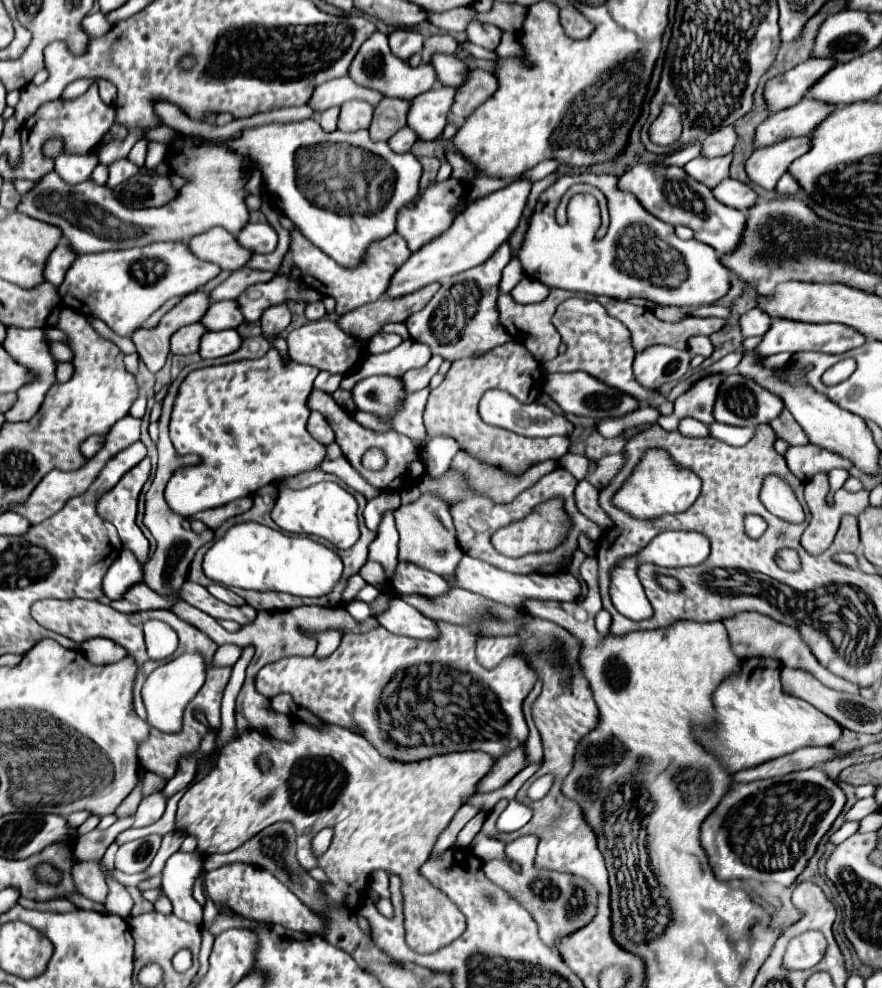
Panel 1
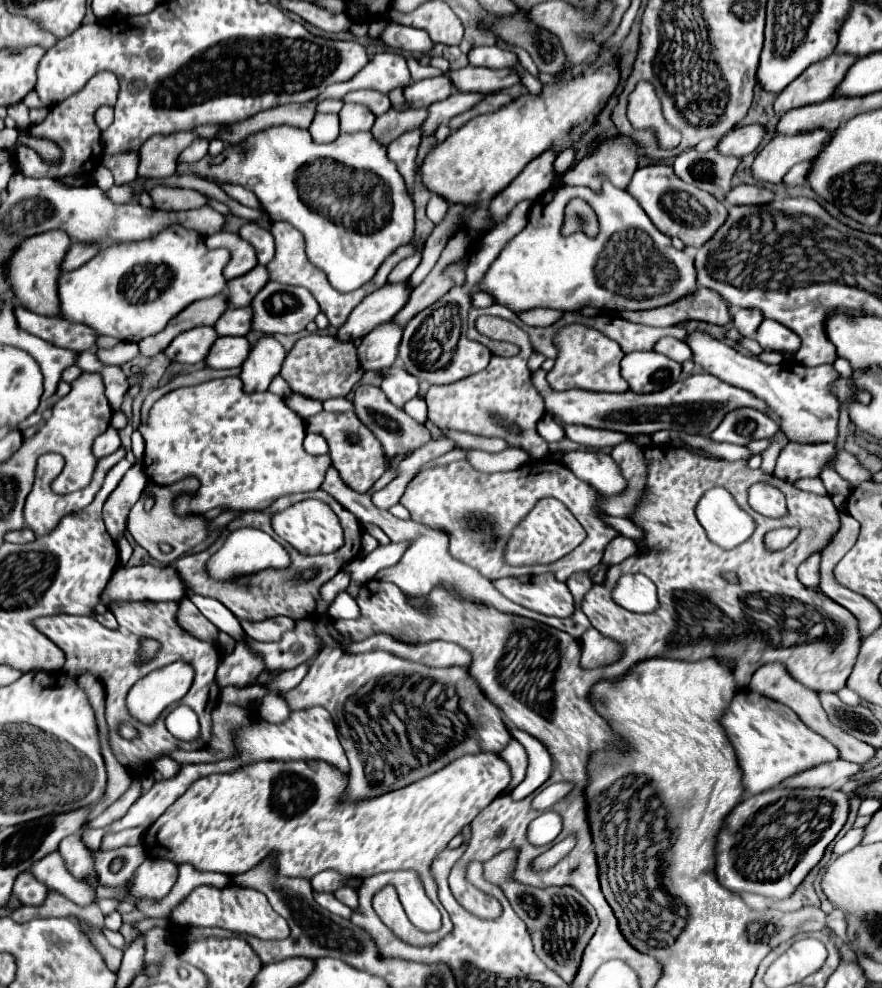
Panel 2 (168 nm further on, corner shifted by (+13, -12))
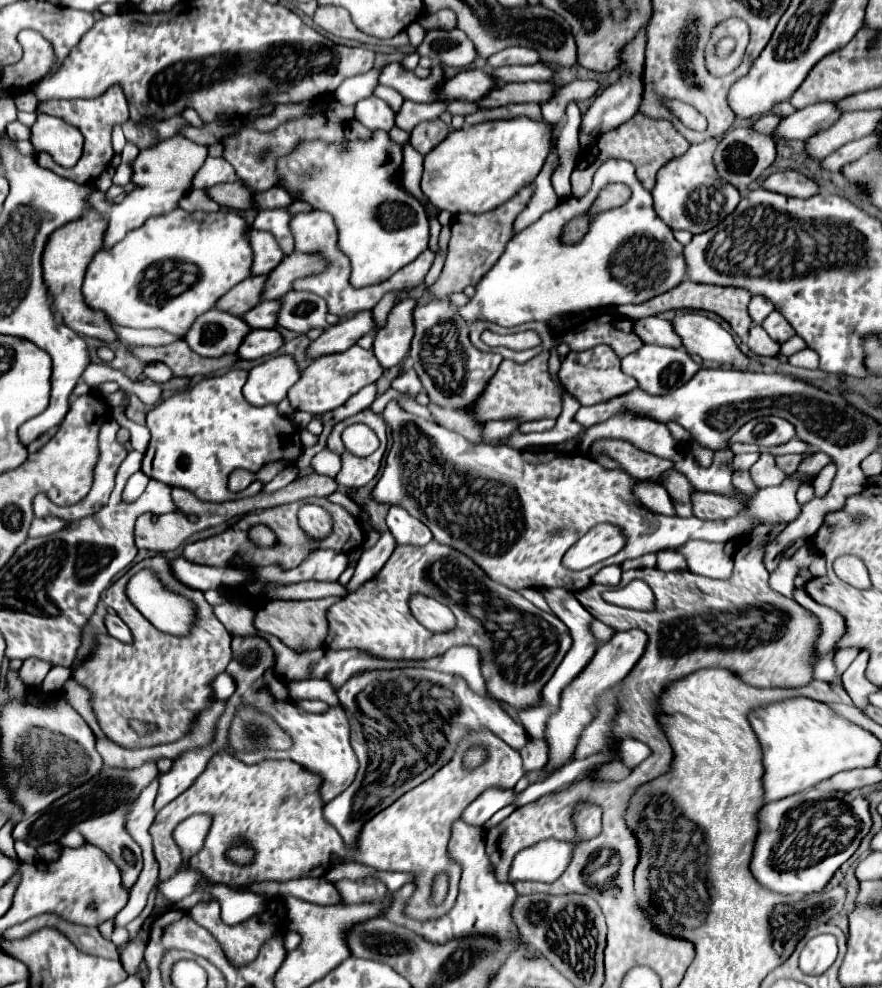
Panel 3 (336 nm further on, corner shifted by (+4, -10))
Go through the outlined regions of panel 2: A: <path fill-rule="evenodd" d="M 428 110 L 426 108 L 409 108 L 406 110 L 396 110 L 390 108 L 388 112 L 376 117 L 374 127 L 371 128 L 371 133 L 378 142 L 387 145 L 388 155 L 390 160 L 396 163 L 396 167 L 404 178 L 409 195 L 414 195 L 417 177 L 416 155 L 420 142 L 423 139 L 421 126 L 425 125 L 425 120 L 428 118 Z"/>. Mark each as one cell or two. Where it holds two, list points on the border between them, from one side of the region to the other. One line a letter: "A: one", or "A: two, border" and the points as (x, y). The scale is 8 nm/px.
A: two, border (420, 128), (415, 127), (406, 130), (386, 144)

